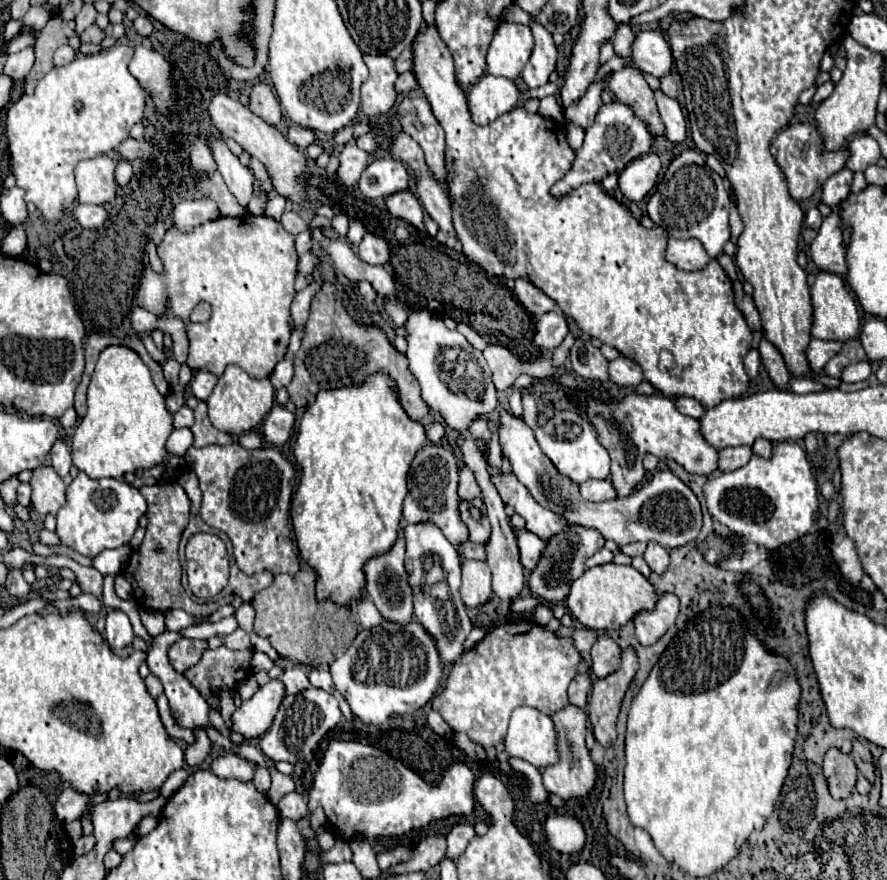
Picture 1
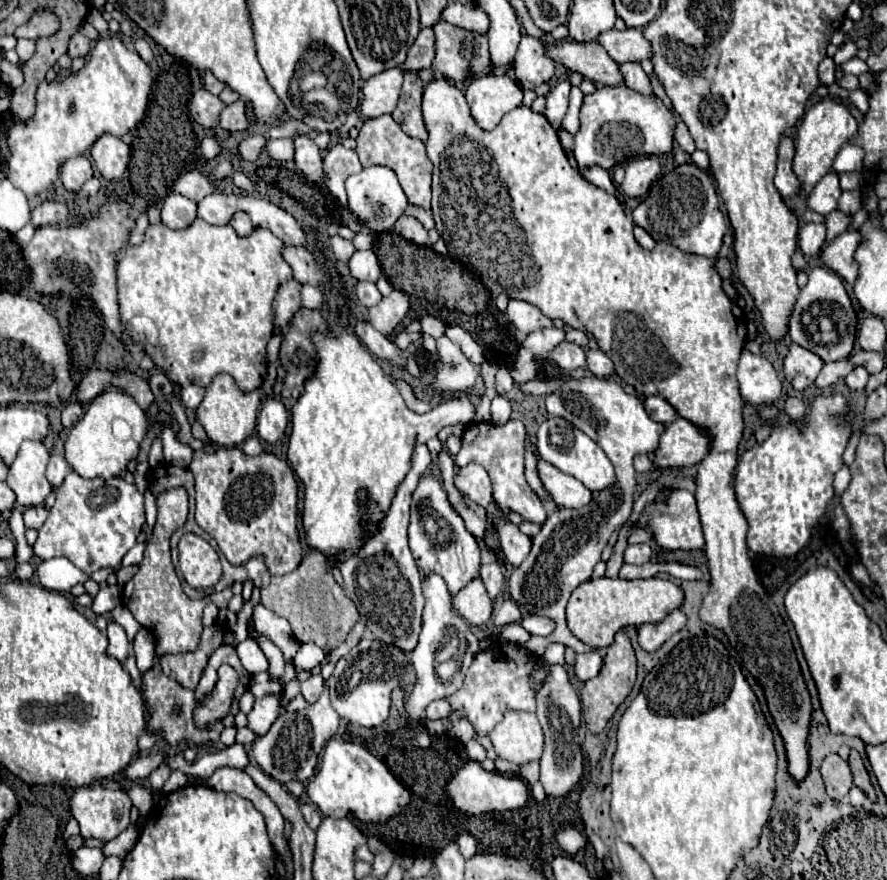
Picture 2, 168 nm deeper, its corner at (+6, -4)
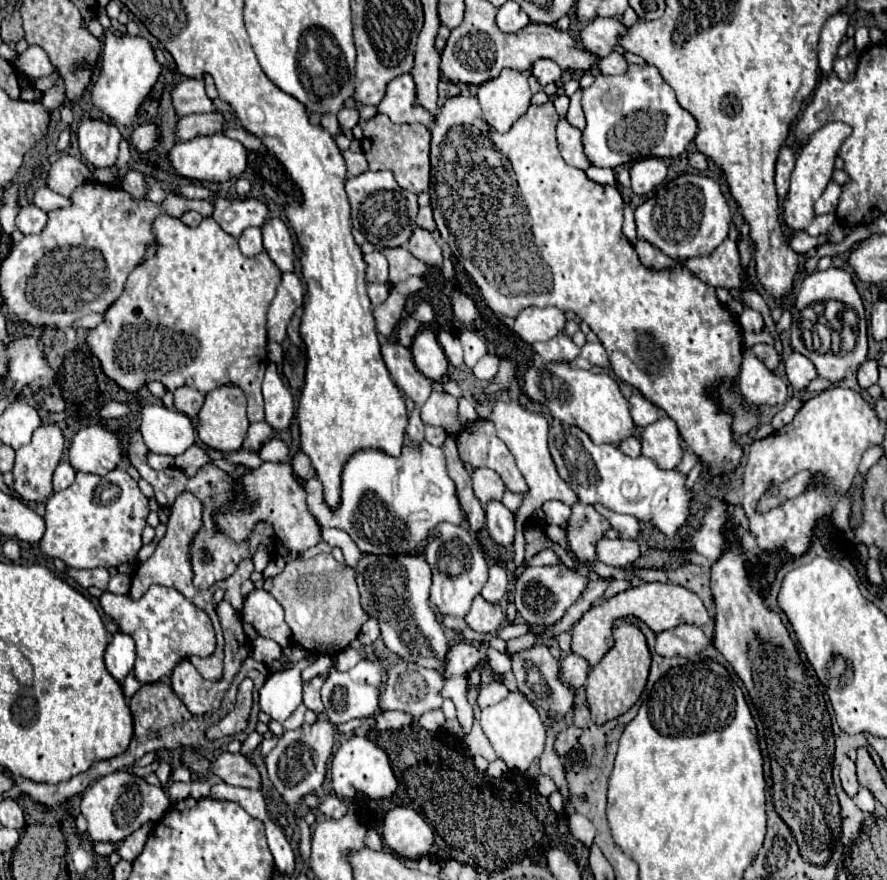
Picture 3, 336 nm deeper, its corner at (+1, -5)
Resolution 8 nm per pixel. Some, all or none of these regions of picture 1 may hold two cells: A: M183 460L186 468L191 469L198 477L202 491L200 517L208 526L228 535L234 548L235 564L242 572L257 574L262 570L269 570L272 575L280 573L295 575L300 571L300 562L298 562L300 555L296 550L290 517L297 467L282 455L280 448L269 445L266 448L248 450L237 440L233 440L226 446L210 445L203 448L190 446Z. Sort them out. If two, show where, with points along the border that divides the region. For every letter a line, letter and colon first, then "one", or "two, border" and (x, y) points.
A: one

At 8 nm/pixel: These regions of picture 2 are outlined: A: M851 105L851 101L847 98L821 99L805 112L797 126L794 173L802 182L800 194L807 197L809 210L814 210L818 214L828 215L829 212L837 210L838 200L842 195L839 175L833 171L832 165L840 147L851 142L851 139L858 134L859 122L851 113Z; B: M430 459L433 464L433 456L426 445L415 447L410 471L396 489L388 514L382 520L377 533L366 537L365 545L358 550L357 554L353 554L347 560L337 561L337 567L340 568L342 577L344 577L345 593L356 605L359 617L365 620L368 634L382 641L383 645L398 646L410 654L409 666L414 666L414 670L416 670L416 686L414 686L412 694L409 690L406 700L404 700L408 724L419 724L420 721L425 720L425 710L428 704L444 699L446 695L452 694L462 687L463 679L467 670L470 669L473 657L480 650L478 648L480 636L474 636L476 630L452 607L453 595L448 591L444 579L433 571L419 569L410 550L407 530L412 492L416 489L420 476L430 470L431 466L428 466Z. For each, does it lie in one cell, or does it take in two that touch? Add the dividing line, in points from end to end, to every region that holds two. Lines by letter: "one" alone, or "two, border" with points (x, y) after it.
A: two, border (832, 171), (829, 171), (806, 196)
B: two, border (419, 569), (422, 595), (421, 625), (417, 641), (410, 654)

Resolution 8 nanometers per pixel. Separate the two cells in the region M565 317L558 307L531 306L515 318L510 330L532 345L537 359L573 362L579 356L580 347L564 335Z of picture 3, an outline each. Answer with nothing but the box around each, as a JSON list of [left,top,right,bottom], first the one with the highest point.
[[512,307,565,344],[532,334,580,362]]

